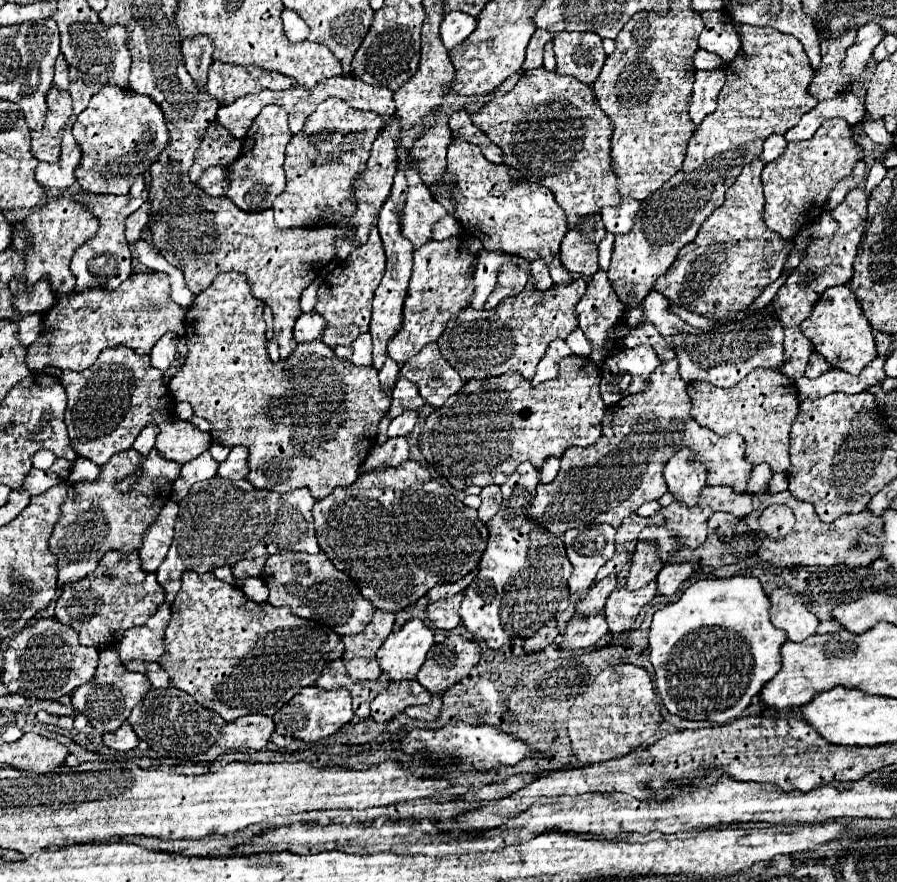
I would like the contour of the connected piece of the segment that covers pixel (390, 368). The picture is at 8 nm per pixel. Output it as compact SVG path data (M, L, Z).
M387 359L385 365L383 365L383 369L379 371L379 381L381 381L383 389L391 391L393 385L397 383L397 379L399 379L399 365L393 359Z

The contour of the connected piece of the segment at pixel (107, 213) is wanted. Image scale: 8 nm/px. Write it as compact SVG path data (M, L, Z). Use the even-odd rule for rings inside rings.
M75 193L73 199L79 203L85 203L85 207L91 211L91 215L95 215L99 219L99 231L91 239L87 239L87 243L83 243L83 247L79 247L79 251L75 251L75 255L71 259L71 273L77 279L75 291L83 291L87 287L117 289L121 285L121 281L125 281L133 271L131 251L129 251L129 245L125 239L125 219L147 201L147 195L133 199L131 195L115 197L115 195L79 195L79 193Z

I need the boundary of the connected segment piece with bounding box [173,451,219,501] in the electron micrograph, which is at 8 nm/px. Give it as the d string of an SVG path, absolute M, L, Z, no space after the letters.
M205 451L201 453L197 459L193 459L191 463L185 463L183 469L181 469L181 475L179 479L175 481L173 485L173 491L175 491L175 497L173 501L181 501L183 497L187 497L189 489L193 483L197 481L205 481L205 479L211 479L215 473L217 473L217 461Z

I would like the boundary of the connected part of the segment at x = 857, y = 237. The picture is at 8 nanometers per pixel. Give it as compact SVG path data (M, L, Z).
M853 189L847 193L845 201L831 211L831 217L839 223L839 229L825 239L813 239L811 245L807 247L805 257L801 259L799 267L787 277L785 285L779 289L779 293L775 295L775 299L769 303L767 313L777 319L783 325L785 331L785 343L783 343L783 351L785 351L785 363L779 367L779 371L791 379L799 379L805 373L805 365L809 361L809 355L813 353L811 341L807 341L807 337L801 333L799 325L807 319L807 315L811 315L811 307L819 301L819 297L823 295L823 291L827 291L829 287L835 285L845 285L851 281L853 275L853 259L857 255L857 245L861 241L863 229L865 229L865 221L867 221L867 195L863 189Z

